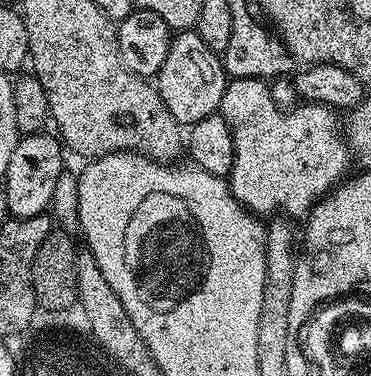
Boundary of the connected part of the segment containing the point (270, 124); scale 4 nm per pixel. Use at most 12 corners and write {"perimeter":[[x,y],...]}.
{"perimeter":[[234,77],[227,178],[258,218],[304,218],[350,172],[327,105]]}

